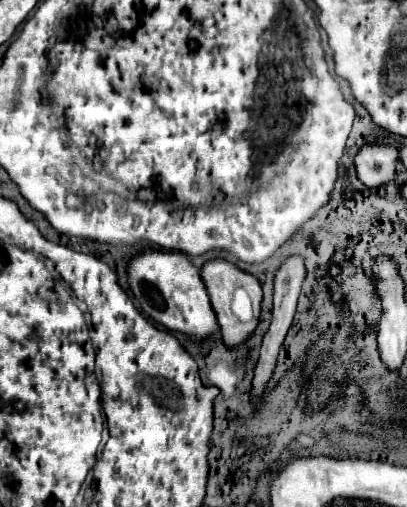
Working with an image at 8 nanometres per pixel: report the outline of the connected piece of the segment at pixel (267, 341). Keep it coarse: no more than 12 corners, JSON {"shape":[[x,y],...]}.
{"shape":[[290,255],[276,271],[272,323],[254,371],[254,397],[272,375],[292,323],[304,257]]}

